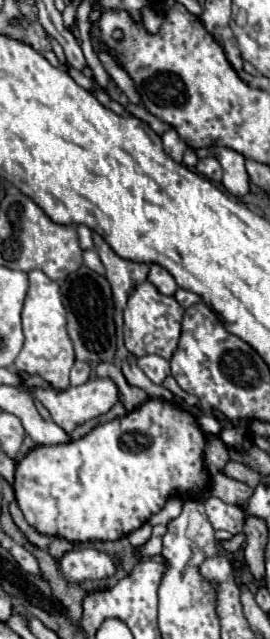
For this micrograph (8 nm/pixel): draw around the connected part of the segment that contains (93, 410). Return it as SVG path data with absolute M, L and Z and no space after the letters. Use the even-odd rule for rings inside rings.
M93 377L89 379L87 383L79 385L79 387L69 387L69 389L63 389L63 391L55 391L55 389L43 389L43 387L31 387L31 395L35 399L39 399L51 413L53 421L63 427L67 433L75 431L79 425L83 425L85 421L89 419L95 419L103 413L107 413L119 399L121 399L121 393L117 389L117 385L105 377L105 379L99 379L99 377Z

